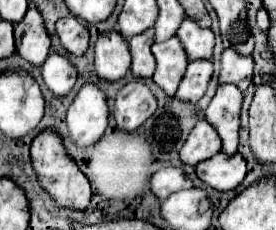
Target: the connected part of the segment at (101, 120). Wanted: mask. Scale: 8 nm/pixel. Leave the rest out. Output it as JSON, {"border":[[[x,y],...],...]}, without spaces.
{"border":[[[83,85],[67,111],[71,139],[81,147],[89,147],[105,133],[107,123],[107,95],[97,85]]]}

